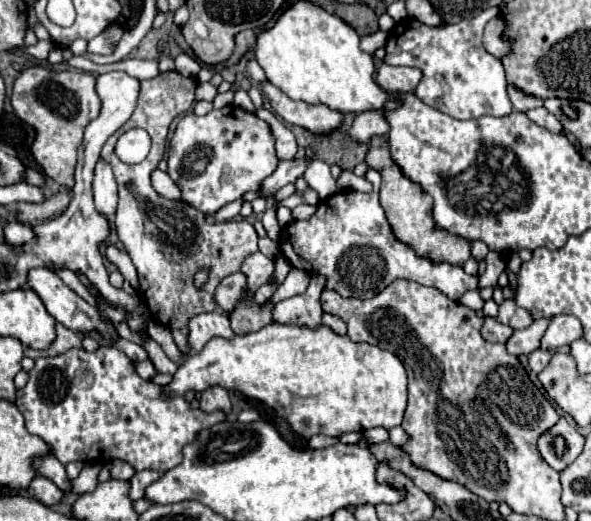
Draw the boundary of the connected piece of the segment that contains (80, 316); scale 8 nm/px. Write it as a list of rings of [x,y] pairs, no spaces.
[[[42,267],[32,269],[32,271],[28,271],[28,285],[30,285],[30,289],[34,289],[34,291],[40,295],[40,299],[44,301],[48,313],[50,313],[58,323],[62,323],[64,327],[72,329],[74,333],[80,331],[80,333],[86,333],[86,335],[88,335],[88,333],[96,331],[96,333],[100,333],[102,337],[106,337],[108,341],[116,341],[116,339],[118,339],[116,327],[114,327],[110,321],[106,321],[94,305],[90,305],[88,301],[84,301],[84,299],[82,299],[80,295],[76,295],[70,287],[66,287],[56,273],[52,273],[52,271],[48,271],[48,269],[42,269]]]

